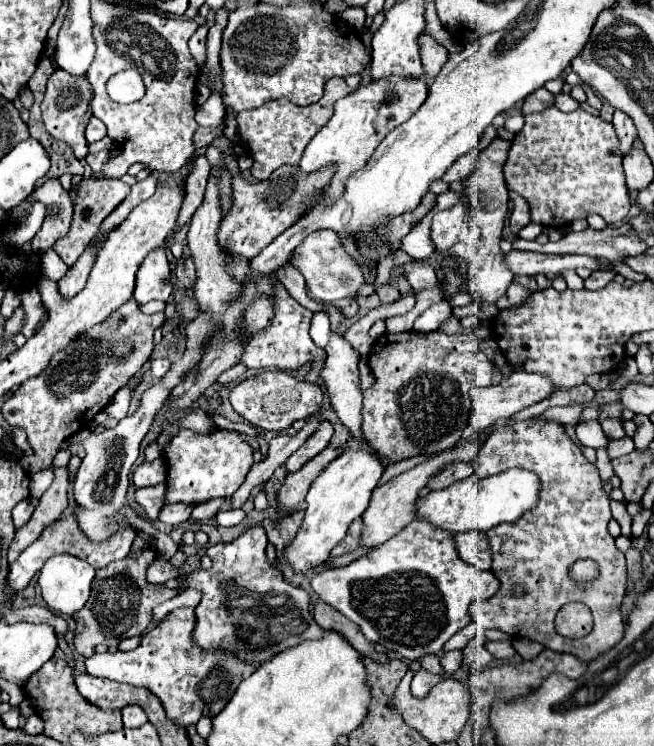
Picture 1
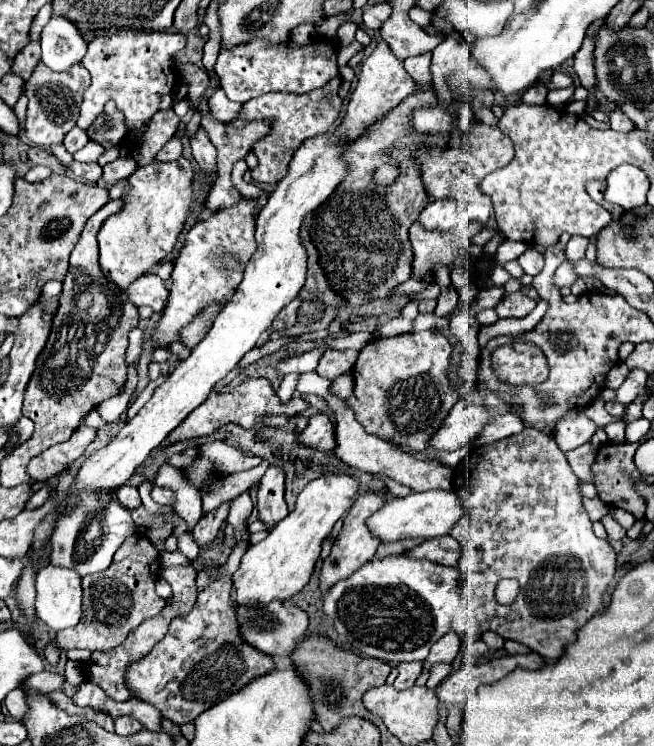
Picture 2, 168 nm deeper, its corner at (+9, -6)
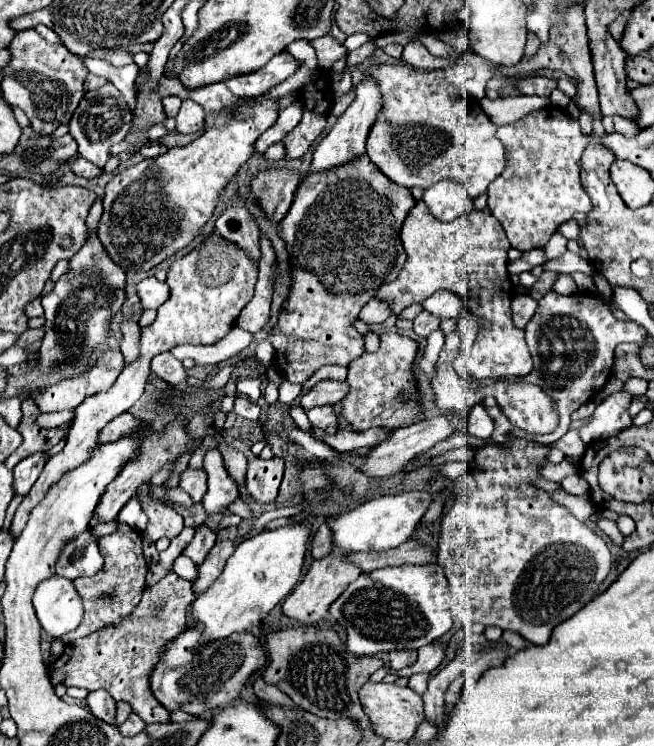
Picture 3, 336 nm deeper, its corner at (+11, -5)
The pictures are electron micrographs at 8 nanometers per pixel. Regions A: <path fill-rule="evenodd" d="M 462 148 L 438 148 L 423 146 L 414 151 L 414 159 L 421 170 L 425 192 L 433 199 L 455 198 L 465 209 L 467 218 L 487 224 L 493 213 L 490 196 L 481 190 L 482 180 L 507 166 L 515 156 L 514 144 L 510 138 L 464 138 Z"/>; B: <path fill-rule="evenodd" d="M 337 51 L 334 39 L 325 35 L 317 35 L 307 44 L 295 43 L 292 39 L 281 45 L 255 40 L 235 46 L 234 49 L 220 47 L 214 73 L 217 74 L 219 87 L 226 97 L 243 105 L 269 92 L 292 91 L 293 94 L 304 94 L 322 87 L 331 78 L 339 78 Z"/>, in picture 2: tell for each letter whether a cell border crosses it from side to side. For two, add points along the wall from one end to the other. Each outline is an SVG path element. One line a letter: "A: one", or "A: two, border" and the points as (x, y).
A: one
B: one

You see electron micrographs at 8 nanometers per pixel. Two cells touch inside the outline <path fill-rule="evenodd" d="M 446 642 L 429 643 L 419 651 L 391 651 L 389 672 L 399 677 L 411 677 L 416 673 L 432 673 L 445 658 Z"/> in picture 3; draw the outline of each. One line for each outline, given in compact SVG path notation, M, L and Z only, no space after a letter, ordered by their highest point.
M446 642L429 643L417 651L416 664L395 673L399 677L411 677L416 673L432 673L445 658Z
M391 651L389 654L389 672L392 674L416 664L416 651Z

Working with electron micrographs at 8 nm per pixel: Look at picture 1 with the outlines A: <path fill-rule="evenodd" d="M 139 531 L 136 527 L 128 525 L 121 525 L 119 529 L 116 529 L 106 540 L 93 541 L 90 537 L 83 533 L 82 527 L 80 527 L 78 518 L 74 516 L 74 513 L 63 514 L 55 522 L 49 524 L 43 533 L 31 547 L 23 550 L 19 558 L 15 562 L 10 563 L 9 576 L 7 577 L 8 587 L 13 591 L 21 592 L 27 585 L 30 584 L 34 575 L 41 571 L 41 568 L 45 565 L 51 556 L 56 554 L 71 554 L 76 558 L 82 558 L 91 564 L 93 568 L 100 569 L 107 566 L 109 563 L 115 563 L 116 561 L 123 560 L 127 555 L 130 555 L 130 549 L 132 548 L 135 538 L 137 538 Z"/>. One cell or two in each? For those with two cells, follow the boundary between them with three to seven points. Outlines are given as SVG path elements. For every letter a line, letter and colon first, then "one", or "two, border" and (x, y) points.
A: one

